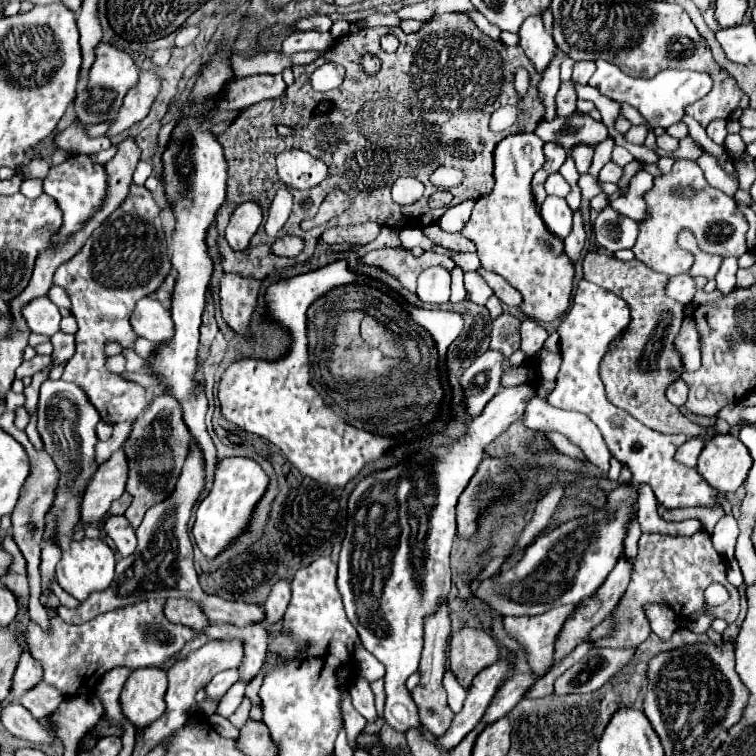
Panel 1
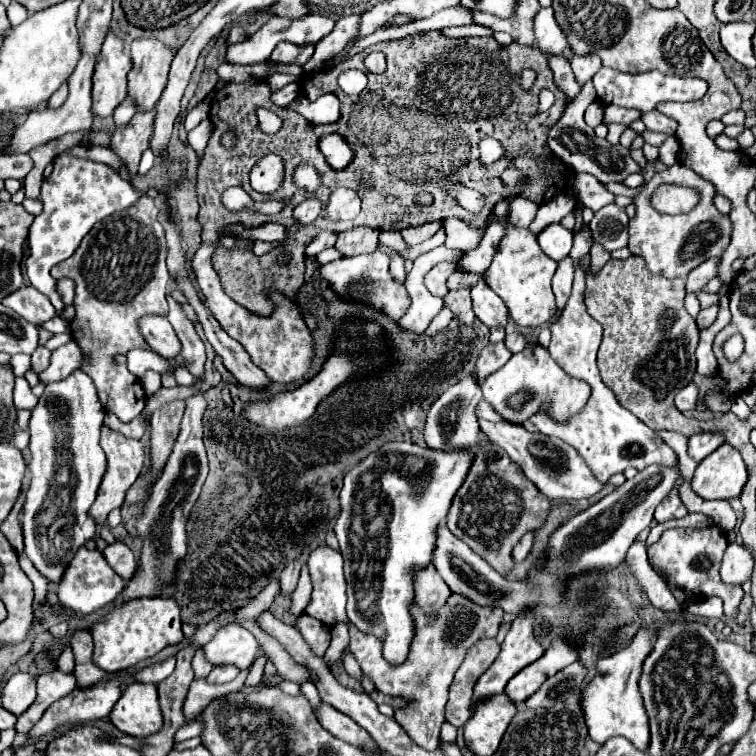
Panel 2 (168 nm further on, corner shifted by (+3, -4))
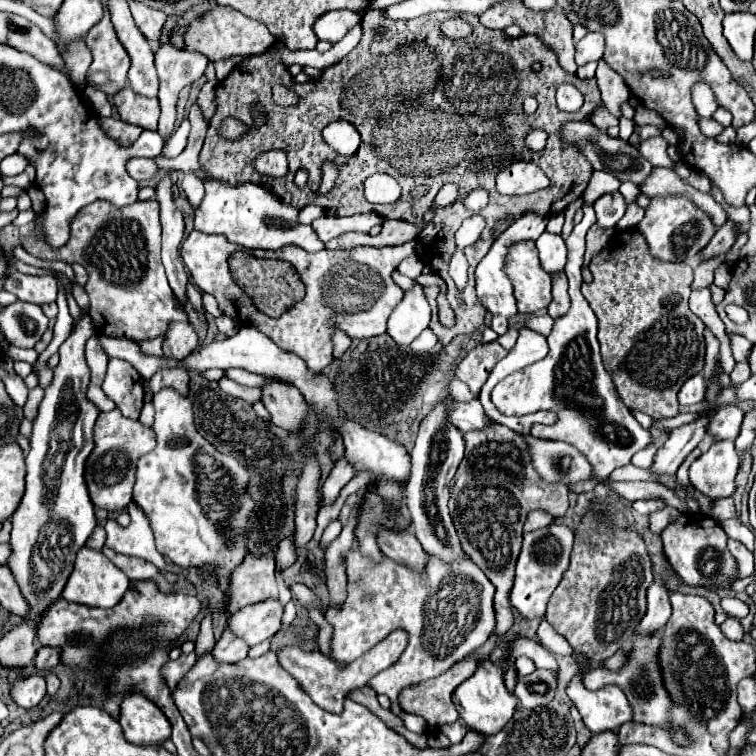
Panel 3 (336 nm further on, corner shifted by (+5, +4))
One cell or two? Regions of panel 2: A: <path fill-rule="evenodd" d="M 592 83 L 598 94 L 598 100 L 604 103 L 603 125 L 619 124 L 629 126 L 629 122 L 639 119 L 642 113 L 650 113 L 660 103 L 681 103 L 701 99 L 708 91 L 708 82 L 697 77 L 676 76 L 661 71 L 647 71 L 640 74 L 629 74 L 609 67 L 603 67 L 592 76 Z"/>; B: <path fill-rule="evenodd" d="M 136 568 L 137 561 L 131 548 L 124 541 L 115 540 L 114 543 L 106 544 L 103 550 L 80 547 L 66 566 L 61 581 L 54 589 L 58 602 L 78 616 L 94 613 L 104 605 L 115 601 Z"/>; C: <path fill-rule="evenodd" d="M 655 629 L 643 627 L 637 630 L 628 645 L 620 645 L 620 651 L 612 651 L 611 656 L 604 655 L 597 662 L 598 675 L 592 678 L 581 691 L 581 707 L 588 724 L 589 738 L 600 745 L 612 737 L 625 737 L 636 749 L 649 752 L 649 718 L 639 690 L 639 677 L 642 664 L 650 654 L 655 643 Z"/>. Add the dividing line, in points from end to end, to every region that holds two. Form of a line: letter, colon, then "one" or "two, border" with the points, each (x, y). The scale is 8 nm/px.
A: two, border (605, 106), (607, 104), (615, 104), (626, 108), (635, 108), (640, 114)
B: two, border (101, 550), (100, 552), (107, 564), (125, 581)
C: one

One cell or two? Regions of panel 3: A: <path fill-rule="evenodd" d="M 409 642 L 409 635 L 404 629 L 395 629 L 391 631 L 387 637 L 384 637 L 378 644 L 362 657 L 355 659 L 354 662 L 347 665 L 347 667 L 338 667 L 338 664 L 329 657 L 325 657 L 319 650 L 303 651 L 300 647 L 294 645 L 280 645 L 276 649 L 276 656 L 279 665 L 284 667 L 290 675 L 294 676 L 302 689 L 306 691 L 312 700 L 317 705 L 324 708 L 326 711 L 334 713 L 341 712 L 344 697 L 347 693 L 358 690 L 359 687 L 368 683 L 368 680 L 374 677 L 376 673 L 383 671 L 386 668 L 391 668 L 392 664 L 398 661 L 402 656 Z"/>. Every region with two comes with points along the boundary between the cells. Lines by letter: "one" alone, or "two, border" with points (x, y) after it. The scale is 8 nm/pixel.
A: one

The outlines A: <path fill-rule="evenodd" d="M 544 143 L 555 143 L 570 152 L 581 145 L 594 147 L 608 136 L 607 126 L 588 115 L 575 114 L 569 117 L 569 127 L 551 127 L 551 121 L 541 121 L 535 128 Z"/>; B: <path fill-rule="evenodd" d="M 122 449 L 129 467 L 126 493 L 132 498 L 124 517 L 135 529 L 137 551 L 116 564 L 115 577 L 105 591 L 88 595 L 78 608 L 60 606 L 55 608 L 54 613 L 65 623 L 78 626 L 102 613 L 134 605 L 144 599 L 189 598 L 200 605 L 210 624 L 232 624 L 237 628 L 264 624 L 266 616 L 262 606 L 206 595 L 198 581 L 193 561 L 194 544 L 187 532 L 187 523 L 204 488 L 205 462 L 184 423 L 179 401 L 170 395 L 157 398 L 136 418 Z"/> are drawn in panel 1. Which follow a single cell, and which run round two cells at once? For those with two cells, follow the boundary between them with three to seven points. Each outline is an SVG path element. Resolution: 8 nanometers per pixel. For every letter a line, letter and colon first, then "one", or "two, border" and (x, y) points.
A: one
B: two, border (191, 439), (174, 489), (144, 513), (136, 530)

